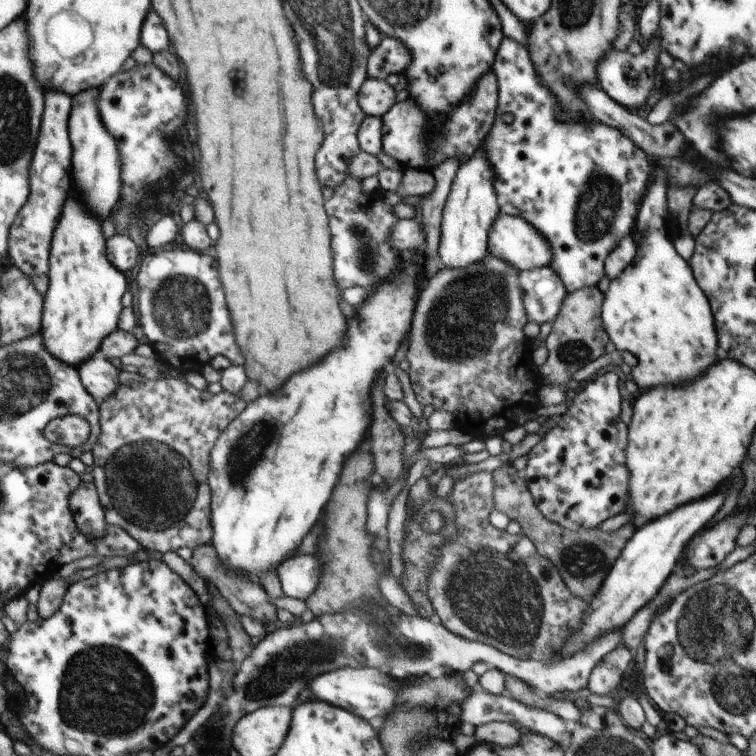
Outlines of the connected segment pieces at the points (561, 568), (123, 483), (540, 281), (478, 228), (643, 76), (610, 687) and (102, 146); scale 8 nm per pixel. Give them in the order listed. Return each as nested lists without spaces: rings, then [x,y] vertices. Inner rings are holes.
[[[504,463],[490,474],[493,478],[494,509],[506,513],[508,518],[520,524],[520,534],[527,536],[532,544],[535,544],[540,555],[550,559],[573,595],[585,600],[591,599],[599,591],[610,566],[618,560],[624,544],[632,538],[634,534],[632,524],[626,523],[612,533],[597,529],[573,531],[561,527],[541,513],[530,494],[526,480],[512,464]]]
[[[119,372],[119,385],[109,399],[99,403],[99,432],[91,452],[92,476],[96,476],[99,499],[108,508],[108,525],[123,528],[142,548],[158,552],[176,552],[178,548],[195,549],[211,542],[211,496],[208,477],[211,452],[221,432],[246,408],[247,402],[228,391],[217,394],[201,391],[174,377],[146,379],[140,373]]]
[[[552,267],[519,272],[520,288],[529,322],[542,324],[555,320],[568,294],[560,276]]]
[[[478,148],[476,154],[462,163],[454,182],[450,196],[442,213],[442,236],[440,236],[440,258],[444,267],[460,268],[480,262],[488,253],[488,233],[498,218],[496,190],[492,184],[494,172],[488,164],[484,148]]]
[[[659,34],[653,39],[654,42],[650,42],[649,47],[639,55],[628,54],[628,52],[610,52],[598,66],[598,76],[600,76],[600,86],[602,90],[606,90],[606,94],[622,104],[624,108],[630,108],[630,110],[640,110],[648,96],[652,94],[652,90],[656,87],[656,72],[658,71],[658,55],[661,51],[659,46],[660,36]]]
[[[624,645],[617,646],[592,669],[587,688],[594,695],[612,695],[619,690],[620,682],[628,675],[627,664],[632,658],[632,652]]]
[[[88,89],[82,93],[75,94],[76,104],[72,107],[70,114],[70,140],[72,140],[72,178],[74,186],[88,200],[88,208],[92,208],[92,214],[99,217],[100,221],[113,214],[112,208],[120,204],[121,200],[121,178],[120,178],[120,157],[116,141],[104,128],[100,118],[96,99],[99,95],[98,89]]]

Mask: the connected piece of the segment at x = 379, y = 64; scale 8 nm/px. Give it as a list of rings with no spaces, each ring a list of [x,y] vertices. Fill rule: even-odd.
[[[381,36],[380,45],[372,48],[367,60],[367,76],[386,79],[389,74],[402,74],[410,62],[410,55],[402,41]]]

